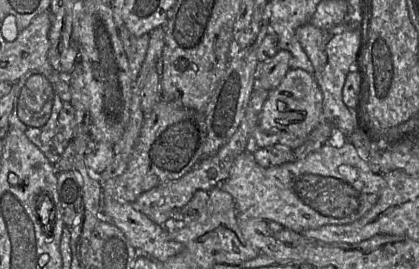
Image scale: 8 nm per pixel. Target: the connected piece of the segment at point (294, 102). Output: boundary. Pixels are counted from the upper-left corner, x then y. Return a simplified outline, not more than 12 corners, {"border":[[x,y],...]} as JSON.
{"border":[[290,68],[258,126],[306,139],[322,121],[314,76]]}

